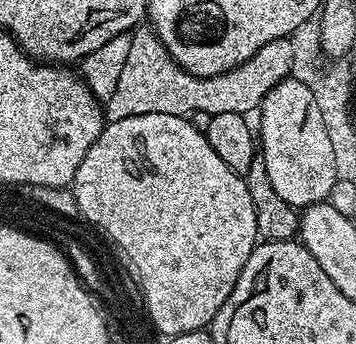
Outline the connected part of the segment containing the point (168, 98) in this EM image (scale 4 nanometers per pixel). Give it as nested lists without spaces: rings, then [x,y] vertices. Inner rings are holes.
[[[139,26],[131,32],[129,58],[126,59],[125,70],[118,79],[117,88],[113,96],[105,102],[105,116],[108,121],[129,118],[137,114],[173,114],[174,116],[194,117],[194,112],[204,112],[204,117],[210,118],[217,114],[251,114],[262,104],[265,94],[273,90],[283,80],[292,75],[293,68],[293,42],[290,38],[285,40],[274,40],[269,46],[261,46],[249,62],[241,62],[233,70],[229,70],[223,76],[194,76],[185,71],[168,52],[165,46],[155,36],[150,26]],[[207,96],[215,96],[215,104]]]

